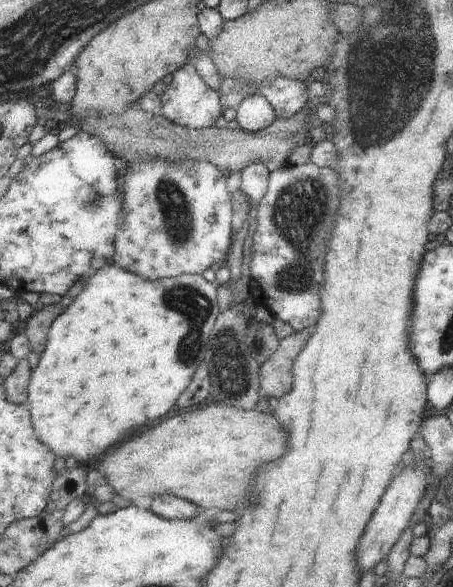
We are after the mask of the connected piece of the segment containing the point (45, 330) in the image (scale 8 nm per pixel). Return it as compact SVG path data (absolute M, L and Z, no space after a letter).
M60 304L47 305L29 318L26 333L31 339L33 351L42 355L47 350L50 330L65 311L66 308Z

